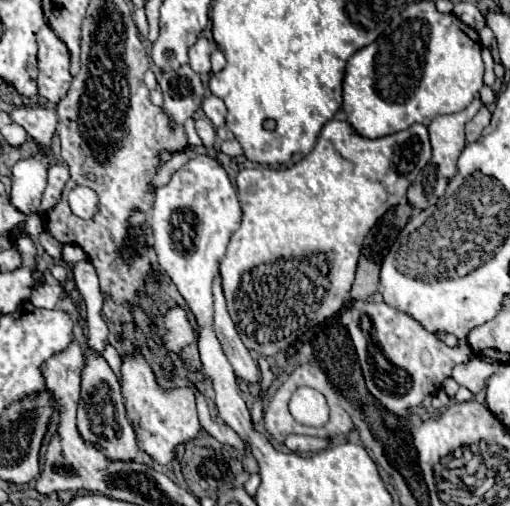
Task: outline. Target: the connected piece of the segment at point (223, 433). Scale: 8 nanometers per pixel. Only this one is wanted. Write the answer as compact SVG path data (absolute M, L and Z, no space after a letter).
M197 393L197 411L199 411L199 421L201 421L201 425L203 425L203 429L205 429L209 435L213 435L219 443L237 449L237 451L245 457L245 445L243 445L243 441L239 439L239 435L237 435L229 425L211 421L207 403L205 403L205 399L203 399L201 393Z

